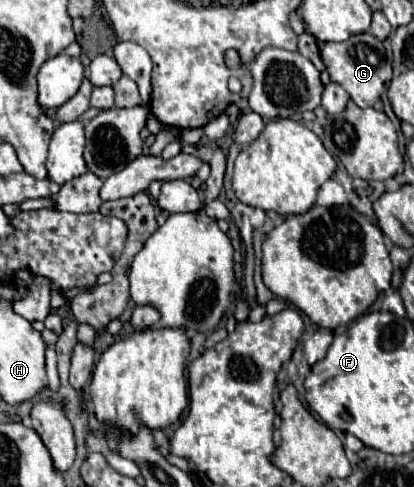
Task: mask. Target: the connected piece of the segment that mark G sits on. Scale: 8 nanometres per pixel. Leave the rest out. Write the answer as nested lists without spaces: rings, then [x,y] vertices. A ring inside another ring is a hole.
[[[367,32],[355,34],[345,42],[327,42],[321,48],[321,58],[331,80],[341,84],[357,106],[373,106],[391,80],[391,64],[385,58],[383,42]]]

